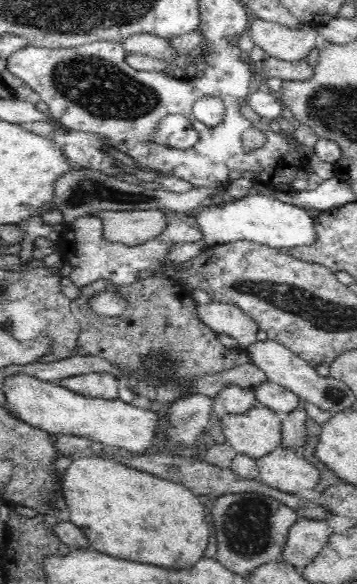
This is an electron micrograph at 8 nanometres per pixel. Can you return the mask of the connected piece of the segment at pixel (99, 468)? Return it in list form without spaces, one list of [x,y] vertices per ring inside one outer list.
[[[105,452],[73,460],[59,482],[63,499],[70,509],[69,521],[82,529],[91,543],[90,549],[94,551],[119,559],[126,558],[129,561],[172,568],[190,568],[204,554],[210,536],[204,506],[198,502],[192,491],[183,485],[132,469],[112,457],[106,457]]]

